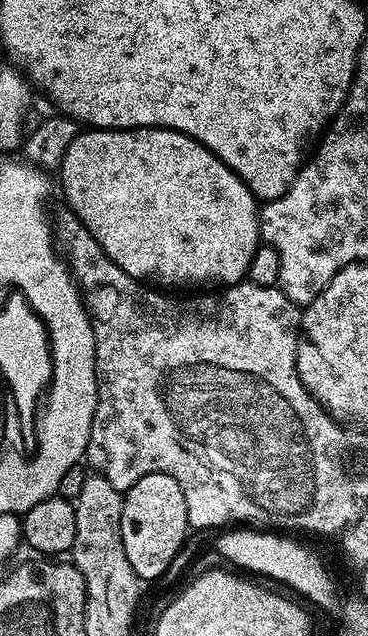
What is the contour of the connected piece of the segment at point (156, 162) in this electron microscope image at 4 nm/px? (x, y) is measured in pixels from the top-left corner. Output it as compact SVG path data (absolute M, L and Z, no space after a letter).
M87 128L75 139L65 152L63 161L57 167L57 175L63 181L66 205L83 221L83 227L101 244L101 248L129 276L138 282L155 288L175 288L171 286L191 286L187 288L219 288L233 286L247 278L249 264L261 244L259 233L260 203L254 194L234 172L211 150L206 150L197 140L176 130L162 128L140 128L138 130L112 130L110 128Z

